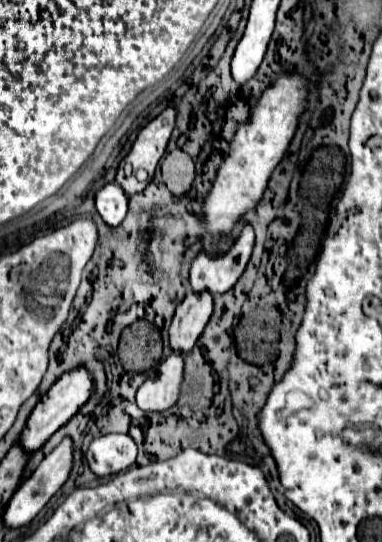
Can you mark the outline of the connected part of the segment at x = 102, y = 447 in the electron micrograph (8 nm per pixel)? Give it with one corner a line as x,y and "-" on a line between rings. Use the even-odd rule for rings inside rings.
104,435
90,443
86,459
96,477
108,477
128,469
136,461
136,443
130,435

